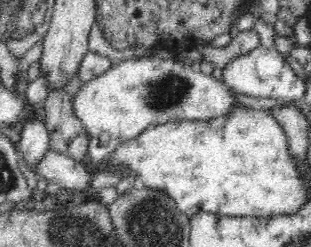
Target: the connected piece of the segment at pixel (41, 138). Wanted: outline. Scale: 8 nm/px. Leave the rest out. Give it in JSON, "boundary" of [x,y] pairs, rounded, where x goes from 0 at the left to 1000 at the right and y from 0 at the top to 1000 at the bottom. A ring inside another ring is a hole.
{"boundary":[[[87,494],[64,538],[58,591],[74,632],[80,672],[113,688],[116,668],[158,615],[158,538],[141,510],[141,494]]]}

